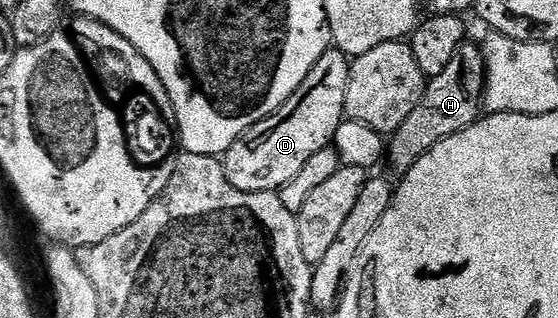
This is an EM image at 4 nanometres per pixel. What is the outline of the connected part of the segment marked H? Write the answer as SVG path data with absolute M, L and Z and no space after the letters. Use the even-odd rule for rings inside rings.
M464 44L458 50L458 54L440 72L440 76L429 79L426 91L416 104L412 116L400 124L400 128L394 131L388 142L388 166L404 176L420 160L420 156L427 154L440 140L448 140L448 136L456 136L464 128L468 128L473 122L478 121L484 114L484 99L486 97L486 55L483 47Z

